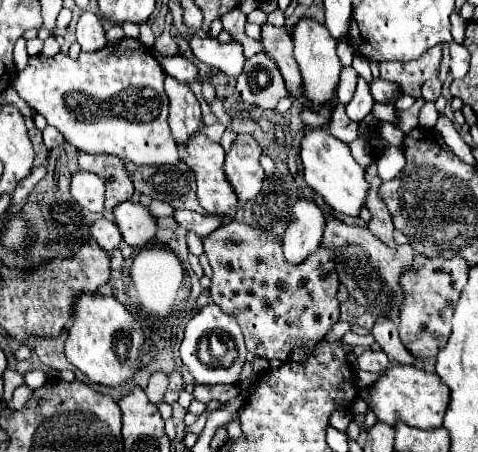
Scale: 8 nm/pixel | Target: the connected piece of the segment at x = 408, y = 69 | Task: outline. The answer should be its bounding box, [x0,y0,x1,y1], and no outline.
[381,46,441,98]

